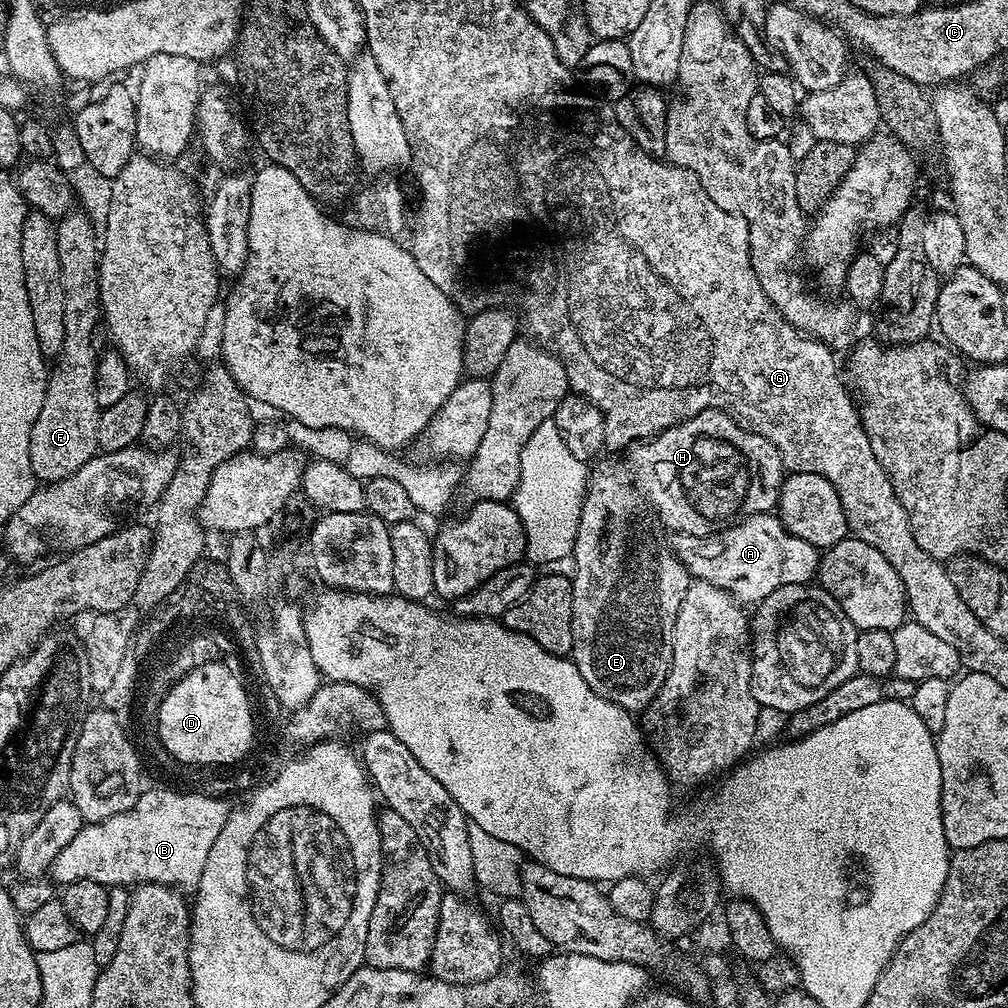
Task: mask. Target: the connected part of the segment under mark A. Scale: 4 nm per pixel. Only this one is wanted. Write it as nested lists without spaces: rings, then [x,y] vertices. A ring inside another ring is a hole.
[[[772,512],[737,520],[735,524],[708,536],[677,535],[675,540],[674,551],[684,563],[689,577],[726,590],[744,606],[759,604],[782,586],[809,583],[820,566],[821,553],[818,549],[790,534],[779,515]]]

